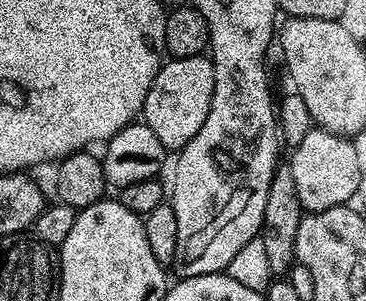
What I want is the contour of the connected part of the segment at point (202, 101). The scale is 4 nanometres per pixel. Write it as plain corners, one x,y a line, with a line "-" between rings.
209,56
176,57
167,60
158,70
156,79
152,79
152,87
148,87
148,95
142,104
141,120
152,127
156,139
167,151
181,150
183,145
204,127
204,119
208,119
208,107
212,107
214,94
214,65

